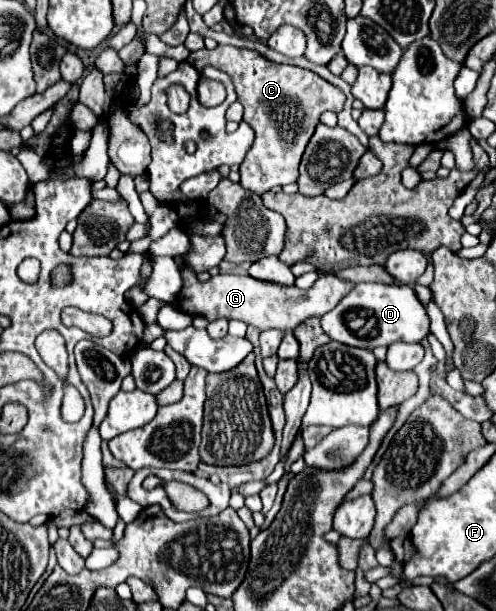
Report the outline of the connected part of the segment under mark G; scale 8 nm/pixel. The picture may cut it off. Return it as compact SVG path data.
M180 263L180 271L182 271L182 279L184 279L184 285L176 297L178 301L178 307L182 313L186 315L200 315L208 321L216 321L216 319L240 319L252 327L256 327L258 331L266 331L266 329L278 329L282 333L290 333L294 331L294 327L298 327L302 321L306 321L308 317L322 317L326 311L334 309L336 303L354 287L354 283L348 283L348 281L342 281L334 275L320 275L316 279L316 283L302 291L298 289L296 285L292 287L282 287L280 283L262 283L260 279L254 279L250 275L228 275L228 273L218 273L216 277L210 277L206 283L204 281L198 281L196 273L190 271L190 267L182 267Z

